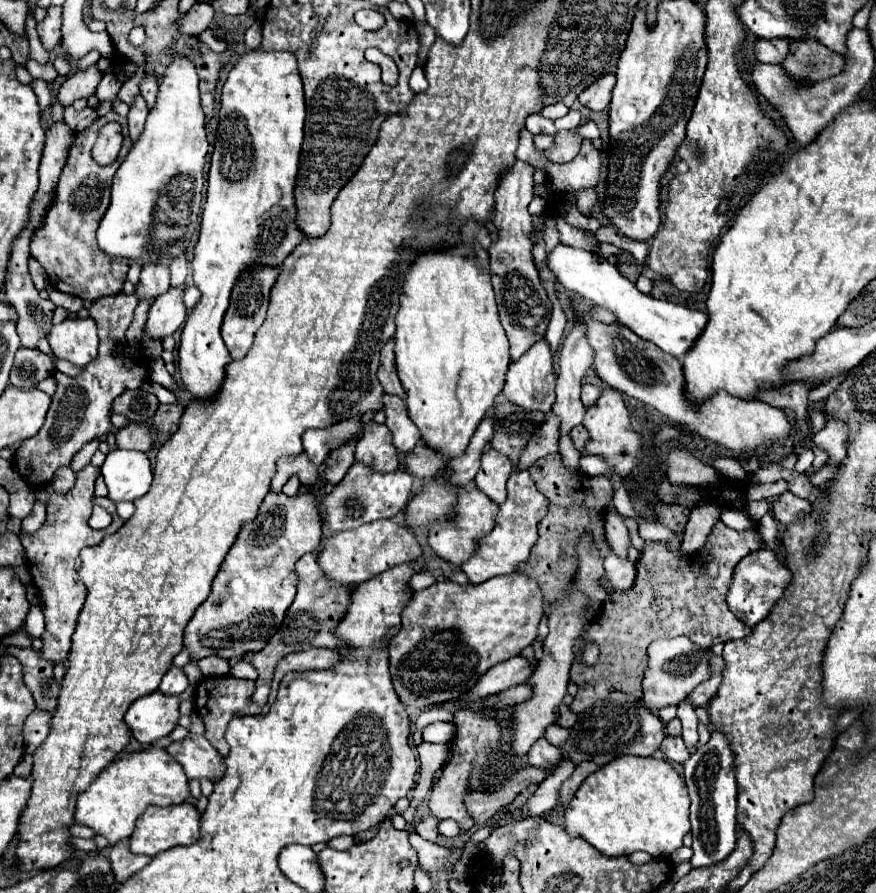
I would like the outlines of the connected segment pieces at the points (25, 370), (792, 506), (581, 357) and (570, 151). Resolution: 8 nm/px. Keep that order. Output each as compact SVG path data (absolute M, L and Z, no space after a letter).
M18 348L10 372L10 384L20 388L34 388L36 382L52 376L54 362L48 354L30 348Z
M784 492L784 494L772 504L772 514L774 514L774 518L776 518L780 524L784 524L784 526L788 526L788 524L792 524L792 522L796 522L796 520L802 520L806 514L810 514L810 510L812 510L812 504L810 504L808 500L802 500L802 498L798 498L798 496L794 496L792 492Z
M574 324L574 328L570 330L570 334L564 338L564 344L560 348L560 360L558 360L558 384L556 384L556 402L552 404L552 412L560 418L560 430L562 430L562 438L560 438L560 454L564 456L564 466L572 468L572 470L580 470L580 454L574 448L572 440L570 440L570 430L578 424L582 424L584 418L584 404L580 402L580 386L582 386L582 378L586 376L586 372L592 368L594 364L594 348L590 346L588 338L586 338L586 328L584 324Z
M560 130L554 138L552 148L546 150L546 156L552 162L570 162L582 144L582 136L576 130Z

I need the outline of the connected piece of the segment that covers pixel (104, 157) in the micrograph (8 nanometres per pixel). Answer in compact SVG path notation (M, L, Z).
M104 136L98 138L98 142L96 142L94 148L92 148L92 158L94 158L100 166L108 166L108 164L112 164L112 162L116 160L116 156L118 156L118 154L108 154L108 152L106 152L106 138L104 138Z

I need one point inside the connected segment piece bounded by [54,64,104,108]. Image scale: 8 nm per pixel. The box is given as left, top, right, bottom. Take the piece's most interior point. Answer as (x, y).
(82, 84)

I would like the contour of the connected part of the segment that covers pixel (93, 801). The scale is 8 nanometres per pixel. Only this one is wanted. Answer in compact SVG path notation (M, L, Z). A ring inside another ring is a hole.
M144 748L144 752L122 754L98 774L88 790L78 796L74 820L80 826L92 828L110 844L116 844L132 836L134 822L146 810L146 806L172 806L186 802L188 796L188 778L178 762L172 760L162 748Z

